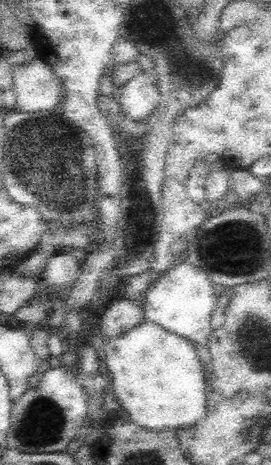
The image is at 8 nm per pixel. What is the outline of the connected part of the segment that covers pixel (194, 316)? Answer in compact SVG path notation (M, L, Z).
M189 262L174 264L172 268L159 275L161 277L149 285L145 297L140 299L145 320L161 325L167 331L181 335L197 345L208 343L212 334L211 313L218 301L211 277L207 276L207 272L201 270L199 266Z

